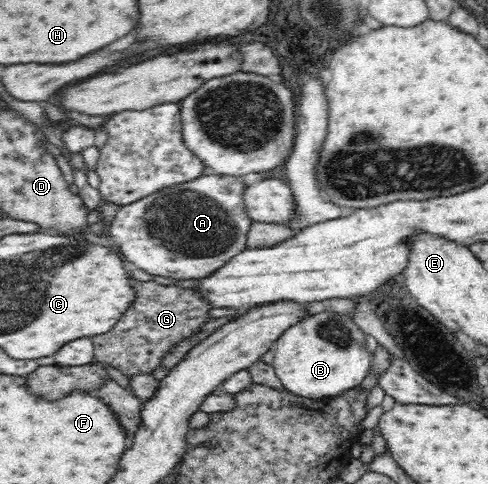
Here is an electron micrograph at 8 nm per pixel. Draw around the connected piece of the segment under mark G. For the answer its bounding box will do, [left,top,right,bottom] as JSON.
[91,281,216,378]

